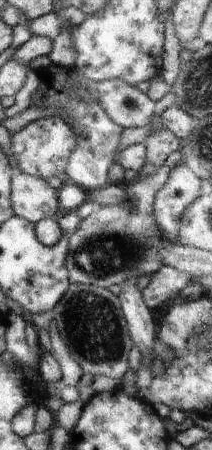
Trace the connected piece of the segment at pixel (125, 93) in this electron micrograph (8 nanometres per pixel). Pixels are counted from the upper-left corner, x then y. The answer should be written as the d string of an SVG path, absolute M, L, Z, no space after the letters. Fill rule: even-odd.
M103 80L95 84L99 104L119 127L143 127L153 116L154 102L125 81Z

